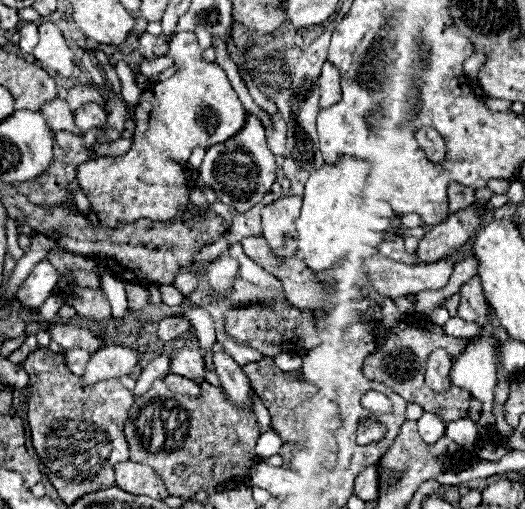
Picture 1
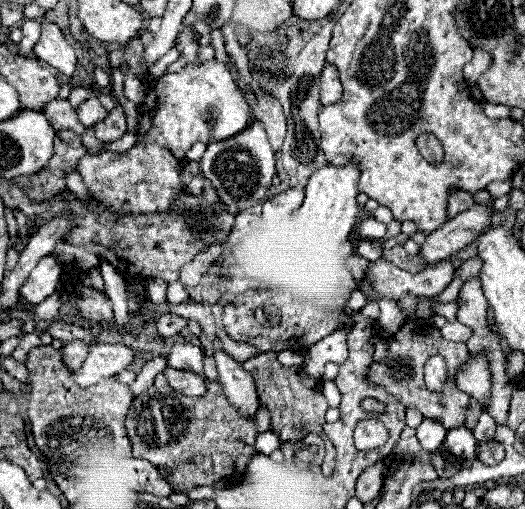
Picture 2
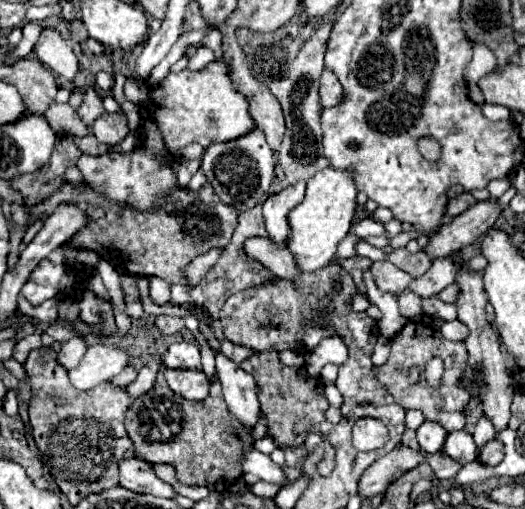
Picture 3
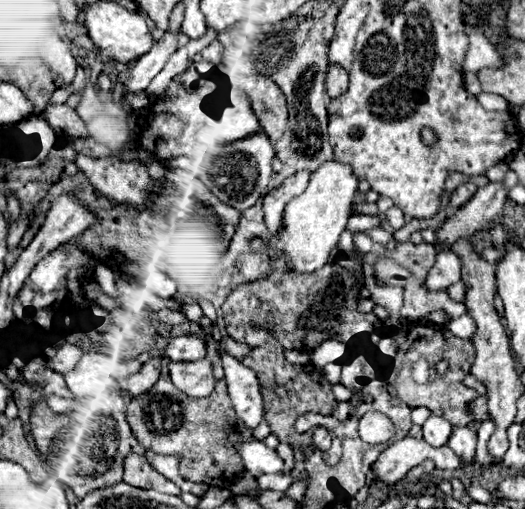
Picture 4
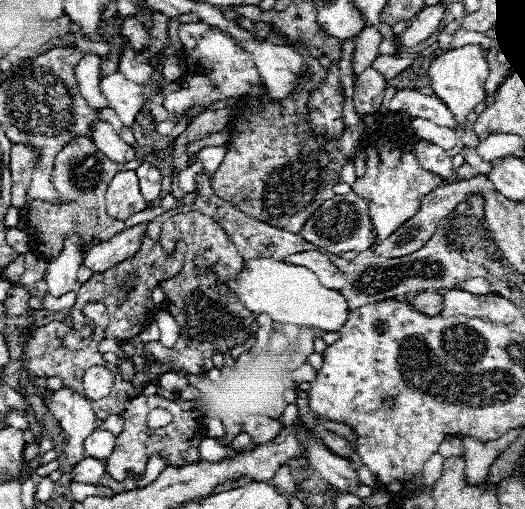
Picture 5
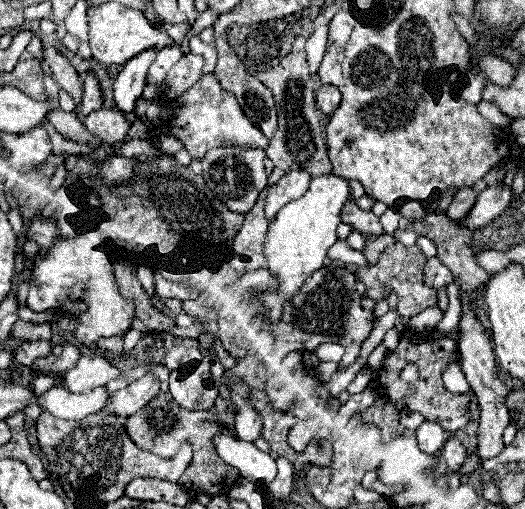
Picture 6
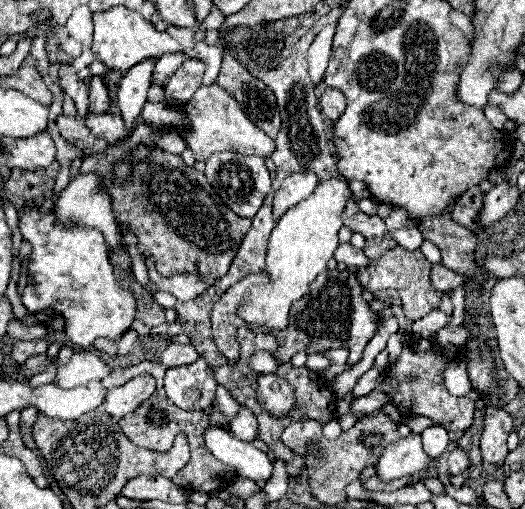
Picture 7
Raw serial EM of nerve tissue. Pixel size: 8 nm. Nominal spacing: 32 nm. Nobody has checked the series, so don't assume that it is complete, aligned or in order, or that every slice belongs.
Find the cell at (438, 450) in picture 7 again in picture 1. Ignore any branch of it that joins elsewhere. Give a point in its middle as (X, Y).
(431, 429)

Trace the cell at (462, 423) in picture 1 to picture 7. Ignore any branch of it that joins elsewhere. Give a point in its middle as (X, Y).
(458, 457)

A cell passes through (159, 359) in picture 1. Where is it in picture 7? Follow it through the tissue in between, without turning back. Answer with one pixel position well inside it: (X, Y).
(125, 399)

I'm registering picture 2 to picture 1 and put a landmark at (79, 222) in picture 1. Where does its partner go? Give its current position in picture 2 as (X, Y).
(80, 218)

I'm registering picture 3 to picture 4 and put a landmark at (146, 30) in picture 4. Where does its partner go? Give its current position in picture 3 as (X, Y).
(146, 23)

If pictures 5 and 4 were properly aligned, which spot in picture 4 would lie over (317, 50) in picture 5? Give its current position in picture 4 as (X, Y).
(59, 172)

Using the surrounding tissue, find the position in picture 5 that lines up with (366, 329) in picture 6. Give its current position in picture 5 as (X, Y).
(194, 366)

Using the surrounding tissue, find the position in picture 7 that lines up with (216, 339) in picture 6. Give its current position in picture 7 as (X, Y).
(212, 336)

